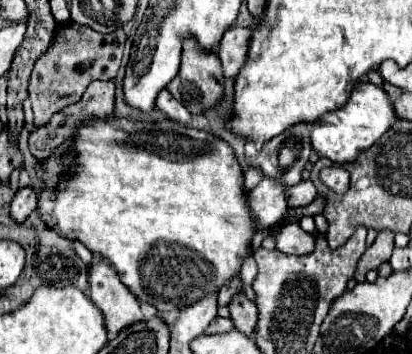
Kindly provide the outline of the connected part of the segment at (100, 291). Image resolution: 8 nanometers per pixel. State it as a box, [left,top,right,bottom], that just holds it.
[87,261,143,337]

